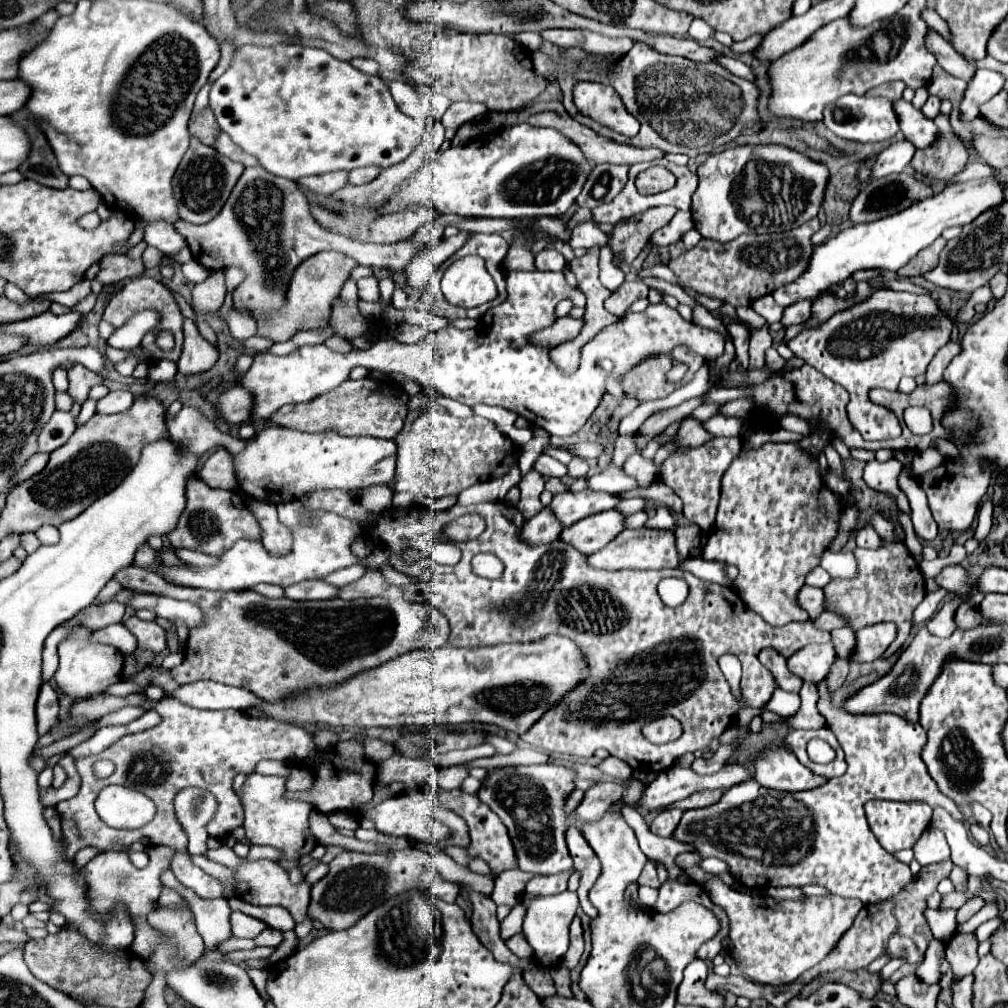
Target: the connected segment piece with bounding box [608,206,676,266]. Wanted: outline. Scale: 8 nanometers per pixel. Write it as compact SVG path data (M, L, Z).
M658 206L642 214L636 214L634 218L626 218L626 222L614 224L614 230L608 234L608 248L614 254L612 262L620 266L622 258L636 258L640 250L646 246L650 234L666 226L674 214L676 208Z

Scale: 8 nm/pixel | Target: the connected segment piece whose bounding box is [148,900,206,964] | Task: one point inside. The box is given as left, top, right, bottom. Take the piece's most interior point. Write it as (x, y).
(179, 923)

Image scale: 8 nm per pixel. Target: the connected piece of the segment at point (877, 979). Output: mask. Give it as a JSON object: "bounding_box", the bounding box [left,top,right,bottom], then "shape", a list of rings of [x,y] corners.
{"bounding_box":[802,968,884,998],"shape":[[[868,968],[866,970],[854,970],[854,972],[850,972],[850,970],[836,970],[834,974],[820,974],[818,978],[814,978],[812,982],[808,982],[804,988],[802,988],[802,996],[808,996],[808,994],[812,994],[818,986],[822,986],[822,984],[826,984],[826,982],[842,982],[842,984],[848,984],[848,986],[852,986],[854,990],[858,990],[864,998],[874,998],[878,992],[880,992],[880,988],[882,988],[882,984],[884,984],[884,978],[880,976],[880,972],[870,972]]]}

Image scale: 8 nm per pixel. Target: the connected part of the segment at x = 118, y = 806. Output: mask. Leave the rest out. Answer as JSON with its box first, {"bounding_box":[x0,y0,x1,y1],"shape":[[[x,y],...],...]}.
{"bounding_box":[94,786,156,828],"shape":[[[106,786],[94,805],[99,817],[112,828],[142,828],[156,814],[150,798],[124,786]]]}

